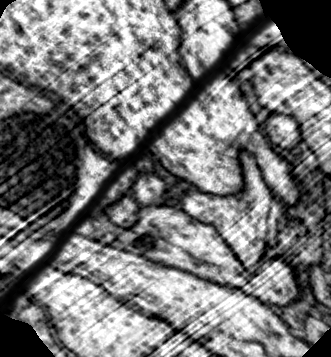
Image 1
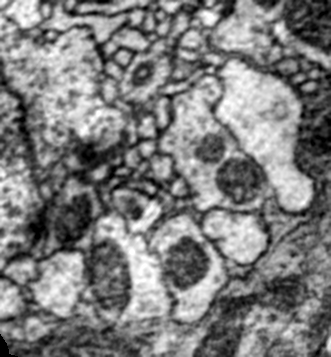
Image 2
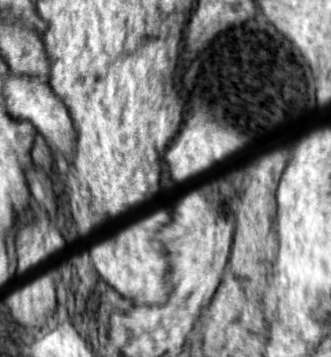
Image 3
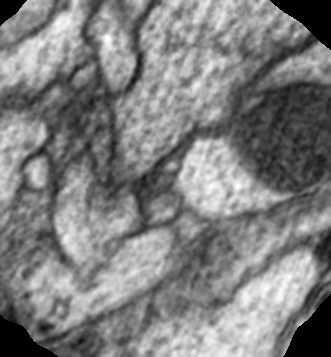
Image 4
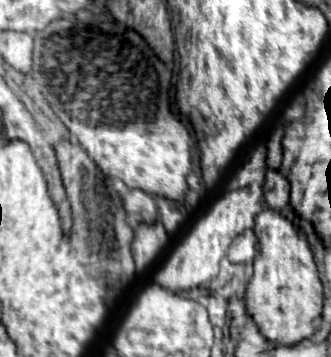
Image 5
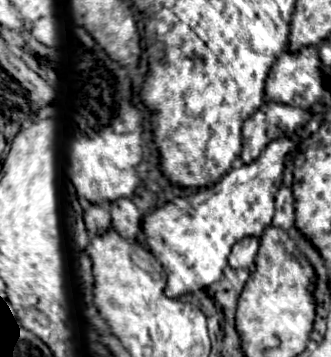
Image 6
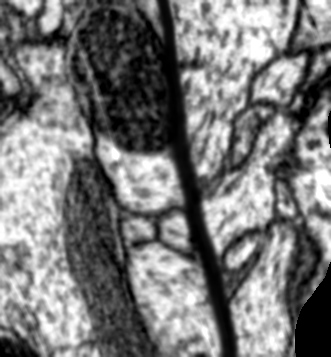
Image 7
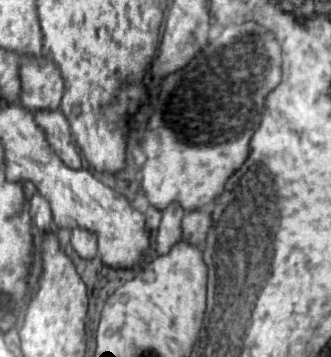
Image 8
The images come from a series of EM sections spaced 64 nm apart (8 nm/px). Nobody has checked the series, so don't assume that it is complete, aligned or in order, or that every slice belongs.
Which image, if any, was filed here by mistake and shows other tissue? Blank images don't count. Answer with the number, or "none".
2

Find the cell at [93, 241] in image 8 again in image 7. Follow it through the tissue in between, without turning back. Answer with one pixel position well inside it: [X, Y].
[238, 256]

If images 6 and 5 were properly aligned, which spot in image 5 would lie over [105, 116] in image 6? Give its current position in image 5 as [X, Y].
[153, 120]

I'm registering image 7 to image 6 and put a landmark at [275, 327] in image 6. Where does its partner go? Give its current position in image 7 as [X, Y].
[261, 334]

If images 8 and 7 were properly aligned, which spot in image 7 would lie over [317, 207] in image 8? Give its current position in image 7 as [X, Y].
[28, 197]

